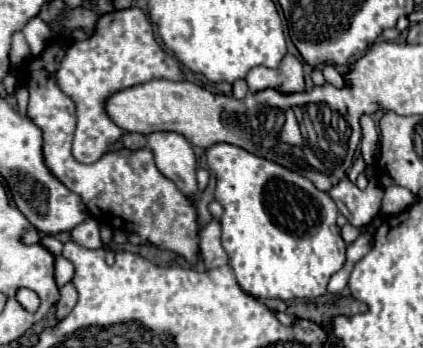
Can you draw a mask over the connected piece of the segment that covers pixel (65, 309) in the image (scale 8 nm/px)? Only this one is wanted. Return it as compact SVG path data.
M67 283L65 287L61 287L61 297L57 301L57 307L55 307L55 317L57 319L63 319L69 315L69 311L75 307L77 303L77 291L73 287L73 283Z

